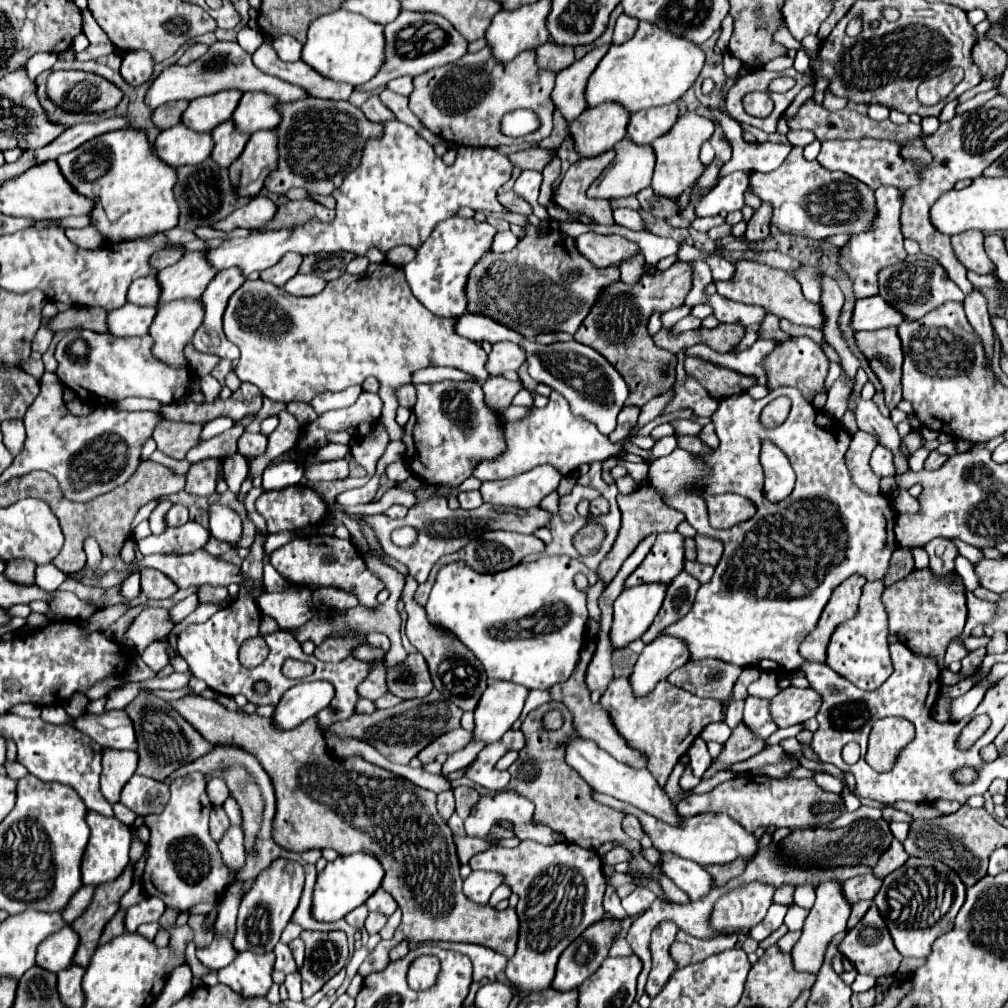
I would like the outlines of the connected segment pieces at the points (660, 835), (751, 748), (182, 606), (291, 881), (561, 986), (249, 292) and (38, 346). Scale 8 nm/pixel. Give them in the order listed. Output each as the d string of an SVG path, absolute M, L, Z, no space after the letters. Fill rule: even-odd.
M594 791L593 799L603 805L615 807L617 811L635 815L639 819L645 835L653 841L653 847L661 853L667 851L667 853L679 855L683 859L691 859L699 865L729 863L729 861L735 861L735 857L753 857L757 853L757 839L749 831L745 831L739 823L735 823L729 815L723 815L723 813L703 813L703 815L695 815L695 817L681 817L679 825L669 825L669 823L663 823L661 819L655 819L655 817L639 811L637 807L617 801L609 795Z
M737 725L731 733L731 737L727 739L721 755L717 757L717 761L711 763L711 767L705 771L705 775L701 777L703 781L711 779L715 773L719 771L727 771L731 769L731 765L745 761L753 755L757 755L761 749L765 747L765 741L757 739L755 735L751 735L751 731L745 725Z
M197 593L189 595L187 598L175 605L171 611L171 621L174 626L186 618L200 605Z
M283 857L271 861L271 865L265 867L255 877L255 883L245 893L239 907L237 935L233 939L233 947L237 951L255 951L255 953L273 951L273 947L279 943L279 937L299 903L303 891L303 879L305 879L303 865L297 861L287 861Z
M599 921L579 939L575 939L559 957L557 975L553 979L555 991L573 991L589 979L607 957L609 947L619 935L619 921Z
M371 263L363 275L355 277L343 273L339 279L329 281L327 287L313 297L295 297L261 279L257 281L247 279L243 287L239 287L239 291L235 291L235 295L229 299L225 311L225 335L241 351L237 377L241 381L257 385L263 391L263 395L269 397L271 401L309 403L321 391L343 391L351 385L361 385L369 375L377 377L381 383L380 398L383 402L379 421L384 425L392 441L401 440L404 435L404 428L395 420L397 411L395 387L409 383L409 375L413 371L429 365L445 365L461 369L477 377L479 381L485 381L489 377L489 373L485 371L487 353L471 339L455 335L455 319L431 315L431 311L427 311L427 307L423 307L423 303L419 303L419 299L411 295L403 269L385 263ZM251 297L263 297L269 309L275 311L275 321L271 325L261 325L263 329L243 327L243 305Z
M43 319L41 329L37 331L37 335L35 335L35 339L33 339L33 351L45 353L45 351L47 351L47 347L49 347L49 343L51 343L53 333L47 329L47 321L49 321L49 319Z

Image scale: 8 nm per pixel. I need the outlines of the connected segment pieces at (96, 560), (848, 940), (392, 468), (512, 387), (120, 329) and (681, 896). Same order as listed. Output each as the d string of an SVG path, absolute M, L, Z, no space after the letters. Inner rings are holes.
M95 539L85 541L85 553L87 553L87 567L91 571L97 571L99 563L101 563L101 551L99 551L99 545Z
M875 905L869 907L869 911L865 913L865 917L851 931L847 931L847 937L839 945L839 951L847 959L851 959L855 963L855 967L857 967L859 973L873 975L873 977L879 977L879 975L895 975L897 973L897 967L899 967L901 959L903 959L899 955L899 951L895 949L895 945L891 941L891 935L887 931L887 925L883 923L883 919L879 915L879 909Z
M403 461L391 463L391 465L387 467L387 477L389 477L391 481L395 481L395 483L399 483L399 481L407 479L409 475L411 475L411 469L409 469L409 467L407 467L407 463L403 463Z
M489 377L483 383L483 393L485 393L485 403L487 407L491 407L493 411L505 409L511 405L511 399L515 397L515 393L521 389L521 383L515 381L507 381L505 377Z
M125 303L123 307L107 313L107 329L115 337L143 337L155 317L155 307L137 307Z
M663 877L663 879L657 879L659 883L661 883L661 887L663 887L663 891L665 891L665 895L671 899L671 901L679 901L679 903L689 903L691 899L689 899L689 895L683 891L683 889L679 889L669 877Z

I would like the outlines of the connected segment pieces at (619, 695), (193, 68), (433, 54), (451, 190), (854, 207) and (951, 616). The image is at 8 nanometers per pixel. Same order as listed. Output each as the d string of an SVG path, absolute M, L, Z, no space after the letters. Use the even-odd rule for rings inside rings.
M625 677L613 679L607 691L601 695L599 703L609 713L615 729L619 729L619 735L629 743L629 747L643 753L651 775L661 787L667 783L673 765L679 761L681 755L687 753L699 733L709 723L721 721L721 703L717 699L701 699L671 683L657 685L645 697L635 697Z
M215 41L213 45L209 45L209 51L193 61L187 67L181 65L171 65L167 69L163 69L149 85L147 93L145 93L145 103L151 107L151 111L155 111L157 107L169 103L169 101L177 101L177 99L197 99L203 95L213 95L217 91L223 89L239 89L239 91L263 91L273 95L279 103L287 103L287 101L295 101L295 99L307 99L309 91L303 91L303 87L295 87L291 83L285 83L279 77L267 75L261 69L257 69L251 61L251 55L247 51L243 51L239 47L237 41Z
M401 11L399 17L385 25L385 63L375 75L375 79L355 87L355 91L377 91L383 89L391 79L403 75L421 75L435 67L443 67L457 61L467 53L467 41L455 31L455 27L441 15L435 13L413 13Z
M389 121L383 125L385 133L381 139L371 139L365 145L361 165L353 169L343 185L333 191L333 197L337 199L337 217L331 223L319 223L319 221L309 221L301 227L295 229L279 229L279 231L263 231L263 233L251 233L247 237L233 237L227 239L221 247L207 251L207 261L217 269L229 269L229 267L239 267L243 275L247 277L253 271L263 271L271 265L275 265L285 253L295 251L301 255L307 253L333 253L333 251L351 251L355 255L365 255L369 247L379 247L383 253L387 253L391 247L397 245L411 245L419 247L433 231L433 227L457 213L459 207L471 207L473 211L501 211L505 213L507 209L499 205L497 201L497 191L499 187L509 181L513 165L509 159L495 149L489 147L459 147L457 149L457 159L453 165L445 165L435 153L433 147L419 137L409 125L401 121Z
M793 147L779 169L771 173L751 173L749 187L761 201L773 205L771 223L791 235L823 239L837 233L859 233L865 231L875 217L873 189L841 171L827 171L819 161L807 161L801 147Z
M913 569L905 579L885 587L881 601L889 615L889 633L901 643L907 643L911 651L931 655L943 661L947 645L963 633L967 621L967 599L965 585L959 573L947 575L947 579L935 579L931 571Z

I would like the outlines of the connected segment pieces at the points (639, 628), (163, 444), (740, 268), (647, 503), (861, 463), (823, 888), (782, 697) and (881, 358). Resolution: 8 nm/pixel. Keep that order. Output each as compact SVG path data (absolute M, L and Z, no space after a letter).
M647 583L623 589L613 603L615 613L609 637L615 649L627 647L649 629L663 603L665 589L665 583Z
M161 421L153 433L157 449L169 457L183 459L185 453L197 445L199 433L203 425L195 423L177 423L177 421Z
M737 261L735 275L727 281L715 281L715 285L717 285L717 293L731 301L741 301L747 305L763 307L765 313L785 317L797 325L811 325L817 329L823 327L821 307L817 303L805 301L805 297L801 293L801 285L793 277L789 277L789 273L785 273L781 269L769 267L769 265L759 265L753 261Z
M643 485L643 487L639 487L639 489L637 489L635 493L631 493L631 495L619 495L619 497L617 497L617 503L619 503L619 509L621 509L621 515L623 515L621 531L619 531L619 537L617 537L617 541L615 541L611 553L603 559L603 563L601 563L599 571L597 571L597 575L599 575L605 583L609 583L609 581L617 575L621 563L633 553L633 549L639 545L639 541L643 541L643 539L645 539L647 535L651 535L651 533L675 531L677 525L679 525L681 521L685 521L685 515L679 513L679 511L675 511L675 509L671 509L671 507L667 507L667 505L663 503L663 499L659 497L659 493L657 493L651 485Z
M857 431L853 441L847 449L847 469L851 471L851 479L859 485L859 489L867 491L869 495L879 495L880 477L869 467L869 457L877 447L877 437L865 431Z
M835 881L823 883L815 891L817 891L817 901L815 901L813 909L809 911L809 917L805 919L805 925L803 925L803 933L801 933L799 941L795 943L795 947L791 951L795 969L797 971L807 971L807 973L819 973L831 939L837 933L845 931L845 923L847 923L849 913L851 913L851 905L841 895L841 885L839 883L835 883Z
M787 687L769 701L769 711L777 727L791 727L815 717L821 697L813 689Z
M897 327L877 329L877 331L857 331L855 343L867 357L873 373L883 385L885 403L889 409L897 407L901 401L901 341Z

